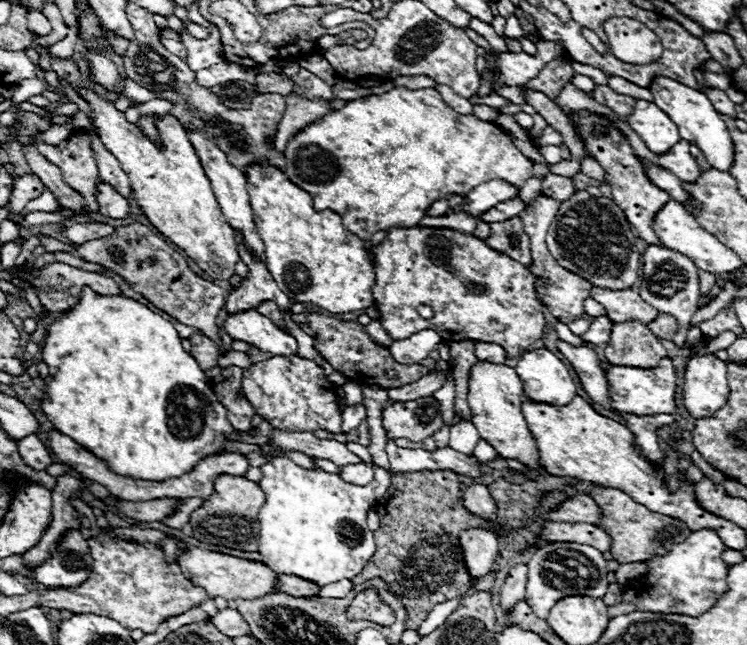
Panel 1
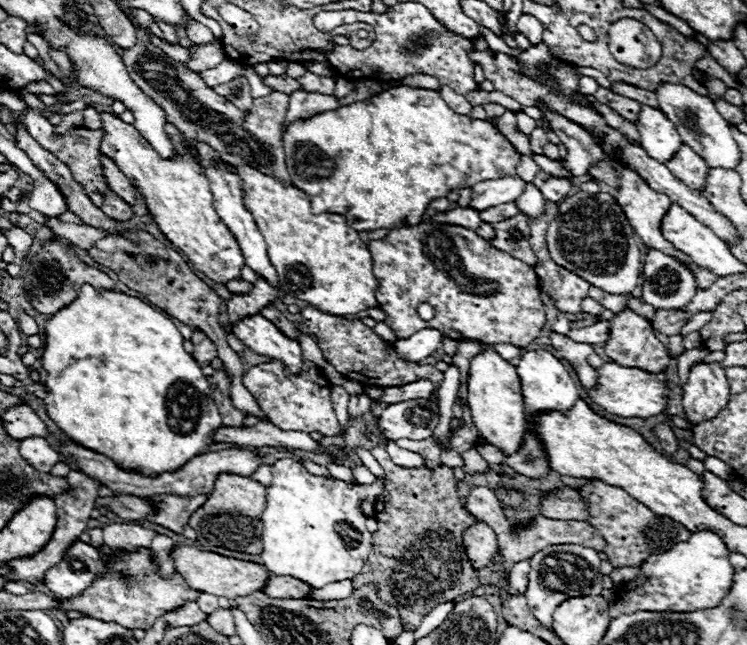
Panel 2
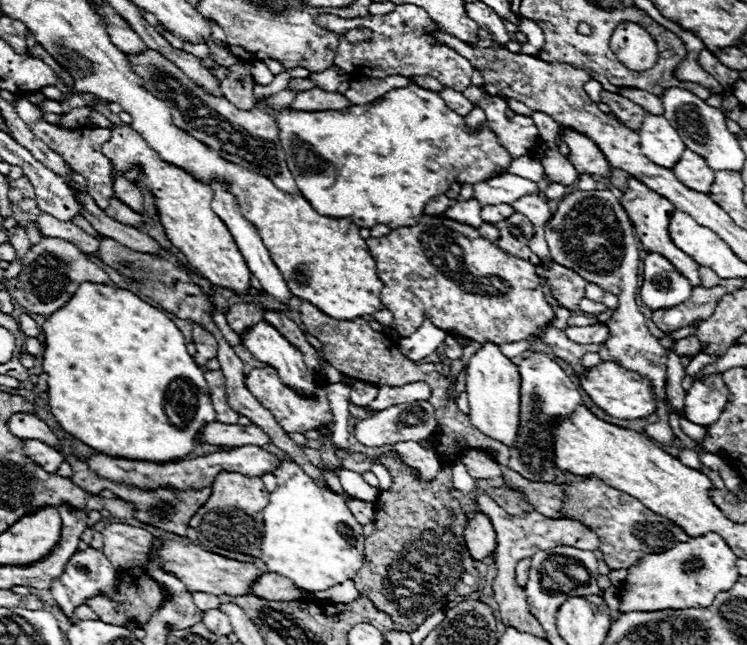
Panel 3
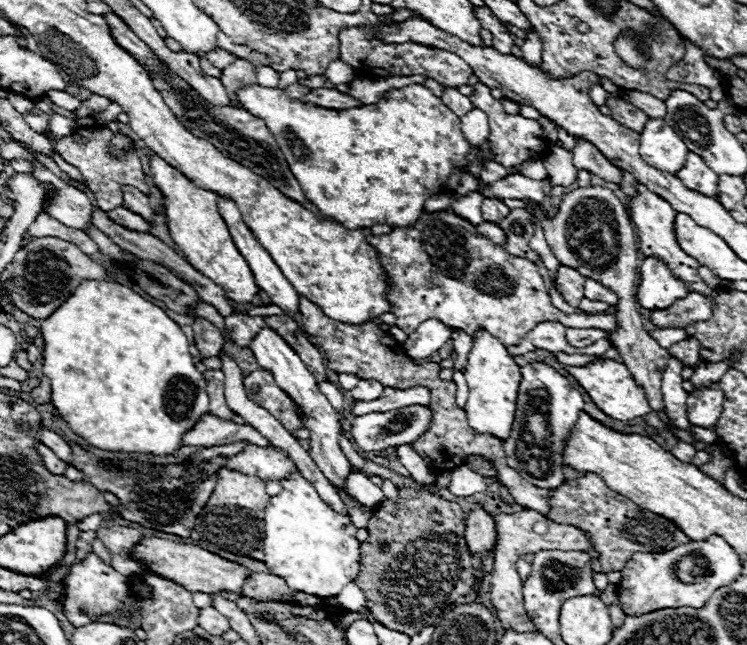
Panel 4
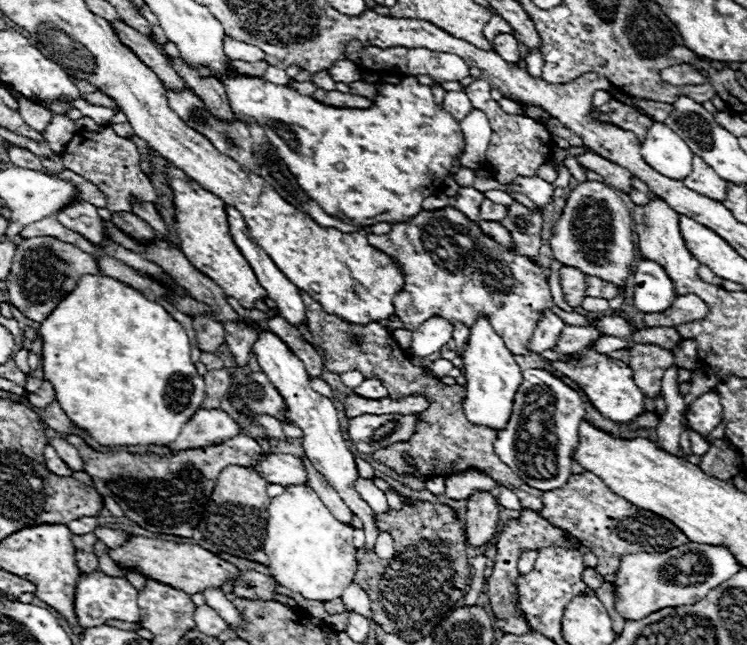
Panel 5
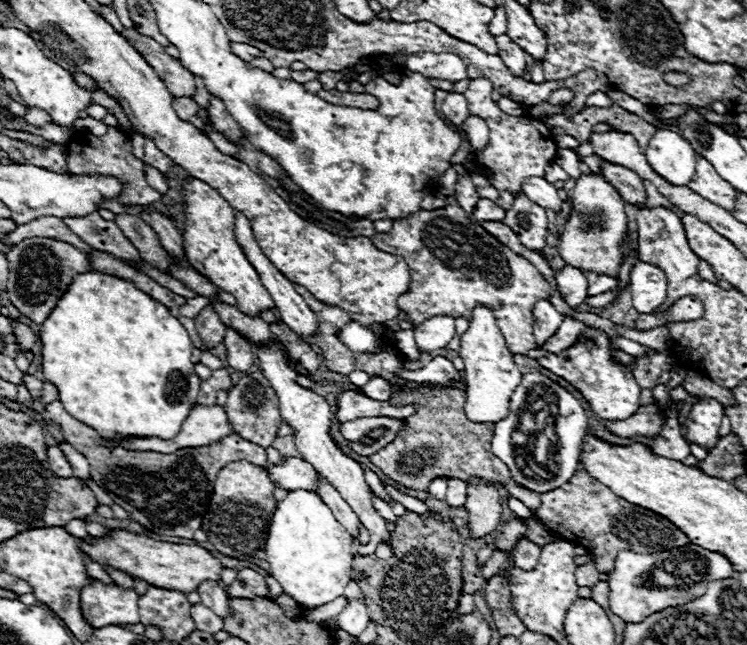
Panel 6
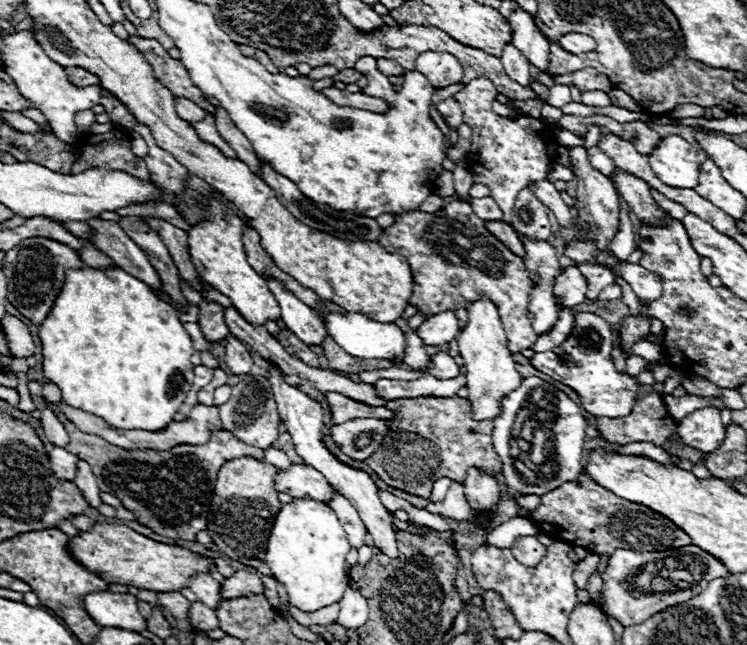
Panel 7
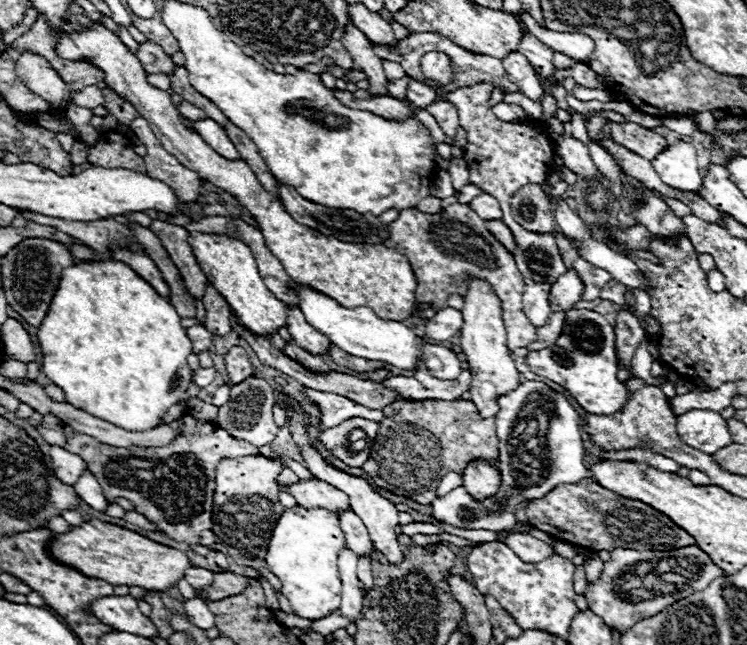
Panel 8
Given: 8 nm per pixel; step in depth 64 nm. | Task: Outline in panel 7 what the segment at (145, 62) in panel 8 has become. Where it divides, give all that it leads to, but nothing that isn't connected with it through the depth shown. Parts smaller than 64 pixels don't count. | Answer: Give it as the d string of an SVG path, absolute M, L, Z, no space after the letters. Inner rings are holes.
M130 38L130 42L142 52L144 60L152 66L154 76L176 96L176 98L188 98L194 104L202 106L208 114L216 114L216 108L202 96L202 92L190 82L190 76L186 68L168 56L168 52L150 38Z

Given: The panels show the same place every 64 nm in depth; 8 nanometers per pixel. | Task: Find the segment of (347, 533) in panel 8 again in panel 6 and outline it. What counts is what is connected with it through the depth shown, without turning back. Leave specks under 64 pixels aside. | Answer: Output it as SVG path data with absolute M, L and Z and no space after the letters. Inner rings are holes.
M322 478L322 486L320 486L320 490L318 490L318 496L326 502L326 506L330 506L330 510L332 510L332 514L334 514L334 518L338 518L338 522L342 522L342 526L352 534L352 538L360 532L360 528L358 528L358 524L360 524L360 520L358 520L358 516L356 516L356 512L348 506L348 502Z

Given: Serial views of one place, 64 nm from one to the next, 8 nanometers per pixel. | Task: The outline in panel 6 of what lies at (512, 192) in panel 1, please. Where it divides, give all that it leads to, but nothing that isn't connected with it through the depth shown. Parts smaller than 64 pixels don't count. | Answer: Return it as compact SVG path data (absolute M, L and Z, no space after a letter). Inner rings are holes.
M528 178L522 184L522 192L526 192L528 198L538 202L538 206L548 206L554 212L562 210L562 200L558 196L558 190L544 178Z

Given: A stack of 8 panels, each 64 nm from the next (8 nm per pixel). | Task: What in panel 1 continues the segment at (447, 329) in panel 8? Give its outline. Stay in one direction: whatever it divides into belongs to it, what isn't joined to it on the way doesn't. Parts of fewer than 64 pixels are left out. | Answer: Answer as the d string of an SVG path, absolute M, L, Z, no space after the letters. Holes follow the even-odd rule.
M422 330L416 332L414 336L406 340L396 340L390 344L390 354L396 358L396 362L406 362L406 364L418 364L420 360L428 358L432 350L438 348L440 336L434 330Z

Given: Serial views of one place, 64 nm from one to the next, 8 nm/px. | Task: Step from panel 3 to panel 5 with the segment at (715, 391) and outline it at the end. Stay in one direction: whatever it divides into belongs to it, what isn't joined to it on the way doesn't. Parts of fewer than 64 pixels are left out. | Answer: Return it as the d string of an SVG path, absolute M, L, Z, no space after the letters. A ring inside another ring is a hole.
M706 392L700 398L696 398L686 414L690 428L698 432L702 438L706 438L722 420L722 404L720 396L716 392Z

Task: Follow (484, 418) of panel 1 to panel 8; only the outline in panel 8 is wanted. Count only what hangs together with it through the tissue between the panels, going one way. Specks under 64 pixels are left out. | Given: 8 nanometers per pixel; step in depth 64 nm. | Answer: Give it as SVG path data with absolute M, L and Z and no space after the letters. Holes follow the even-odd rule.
M470 278L470 288L464 296L464 326L460 330L460 346L466 352L468 364L474 370L474 386L470 388L472 402L478 412L486 416L496 416L500 406L498 398L510 394L520 384L520 374L514 368L514 360L510 358L510 350L506 348L506 326L502 318L502 302L494 294L492 286L486 280Z

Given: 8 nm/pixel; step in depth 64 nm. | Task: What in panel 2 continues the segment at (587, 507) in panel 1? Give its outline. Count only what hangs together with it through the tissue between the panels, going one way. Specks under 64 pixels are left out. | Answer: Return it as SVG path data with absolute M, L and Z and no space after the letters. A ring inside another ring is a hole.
M558 488L540 500L540 512L552 520L586 520L586 504L572 488Z

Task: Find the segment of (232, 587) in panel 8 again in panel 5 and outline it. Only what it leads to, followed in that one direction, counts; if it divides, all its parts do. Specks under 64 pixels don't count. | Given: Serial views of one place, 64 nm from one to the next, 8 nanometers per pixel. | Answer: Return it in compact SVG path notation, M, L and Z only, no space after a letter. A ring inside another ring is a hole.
M242 570L238 582L234 584L234 596L238 598L258 598L258 600L274 600L276 580L272 576L260 574L256 570Z

